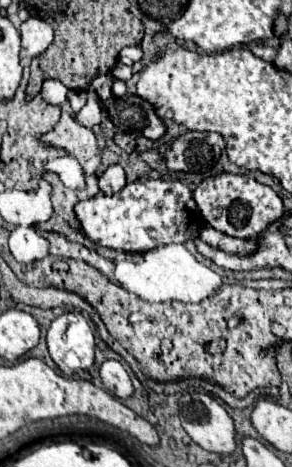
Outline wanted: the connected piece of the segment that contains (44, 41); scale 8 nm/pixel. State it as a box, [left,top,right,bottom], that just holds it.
[20,17,54,57]

